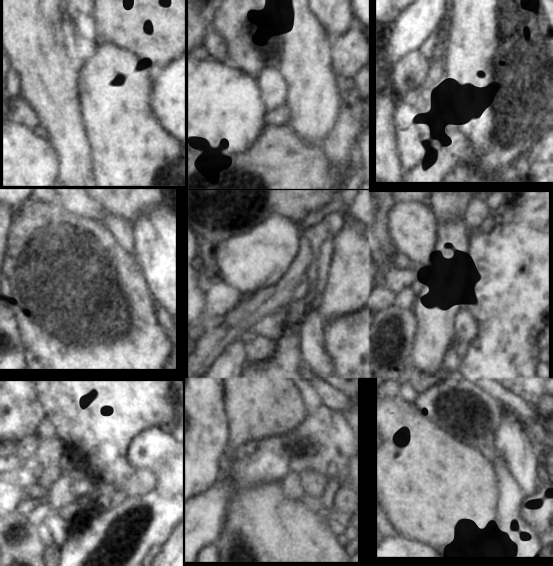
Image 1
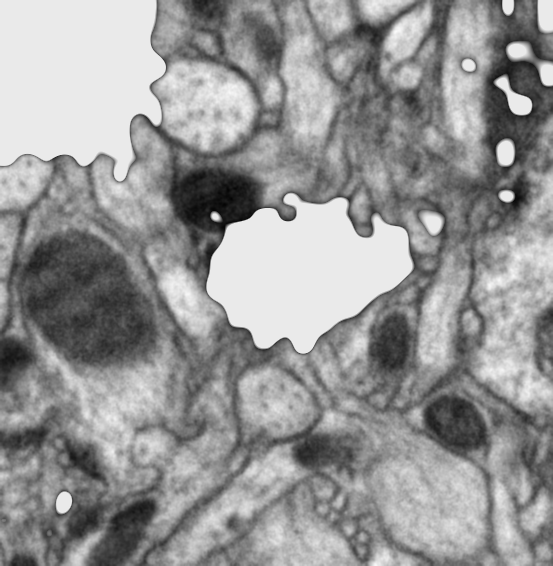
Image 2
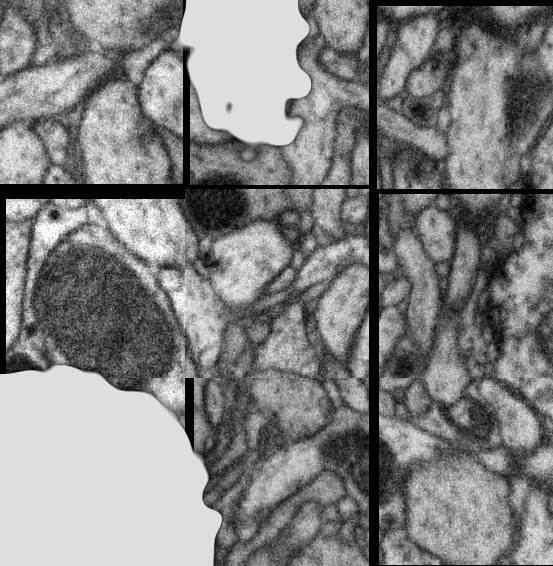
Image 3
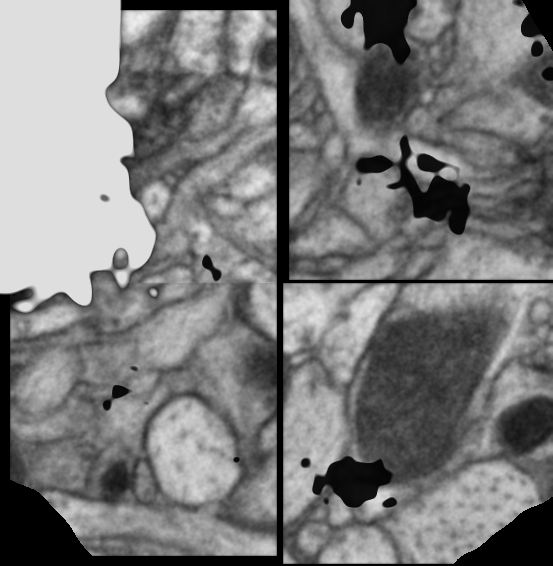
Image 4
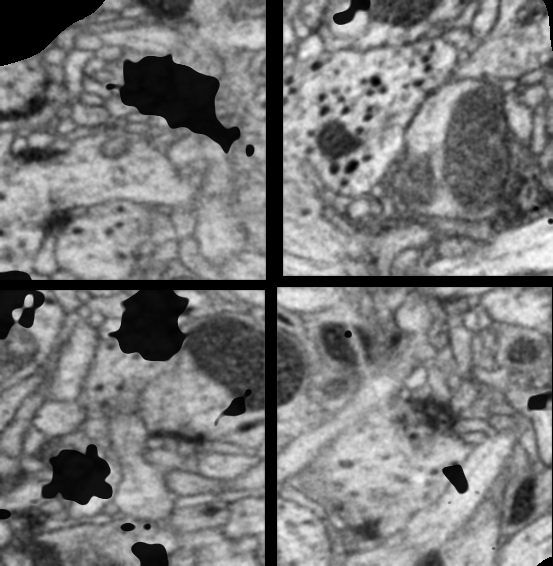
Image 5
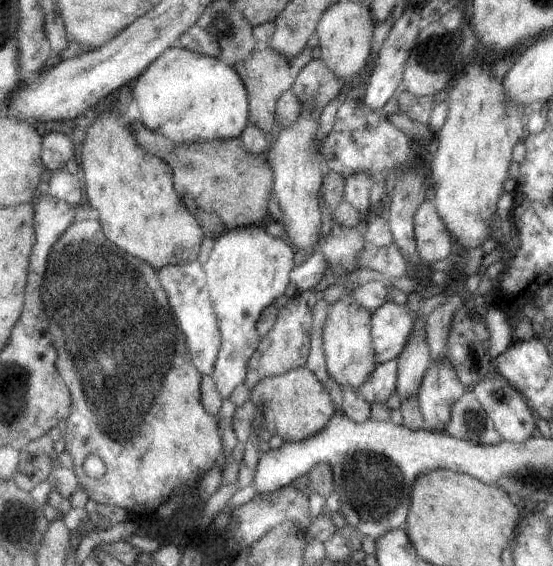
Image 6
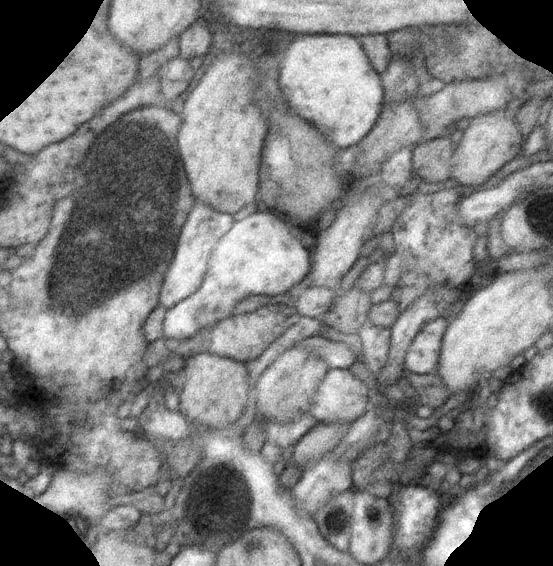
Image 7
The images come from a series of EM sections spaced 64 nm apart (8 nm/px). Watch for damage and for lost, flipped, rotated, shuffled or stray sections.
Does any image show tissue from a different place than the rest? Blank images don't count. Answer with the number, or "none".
5

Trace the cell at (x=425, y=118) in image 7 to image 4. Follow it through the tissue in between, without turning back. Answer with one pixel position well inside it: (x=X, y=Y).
(x=61, y=425)

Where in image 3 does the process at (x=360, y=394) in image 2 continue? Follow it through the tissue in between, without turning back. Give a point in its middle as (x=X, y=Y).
(x=391, y=323)

